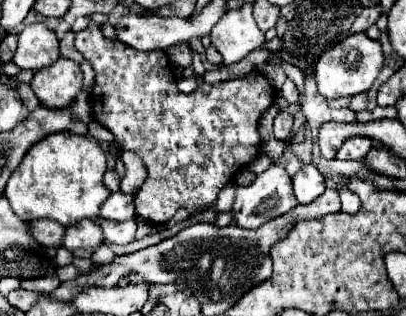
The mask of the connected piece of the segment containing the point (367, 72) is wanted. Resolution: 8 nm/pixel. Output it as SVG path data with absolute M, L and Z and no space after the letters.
M358 33L342 41L338 47L328 49L320 61L316 63L316 83L320 95L326 99L336 99L336 97L354 97L358 93L364 93L372 87L374 79L378 77L380 69L384 65L384 53L378 41L372 41L366 33Z

